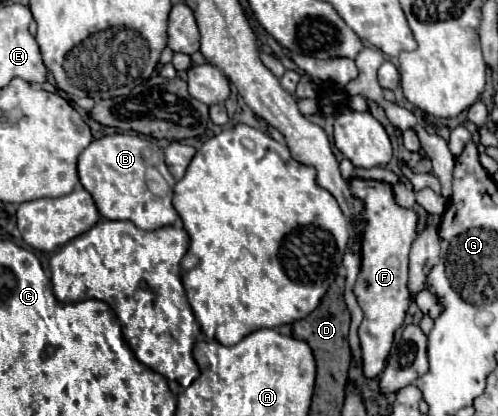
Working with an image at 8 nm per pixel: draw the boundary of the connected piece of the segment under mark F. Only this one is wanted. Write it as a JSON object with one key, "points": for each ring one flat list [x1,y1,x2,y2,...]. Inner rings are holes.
{"points":[[349,179,353,195,365,203,365,231,361,251,361,271,355,283,355,295,363,309,363,321,359,325,359,341,363,353,365,377,375,377,383,371,385,359,393,345,393,333,401,327,411,295,407,291,409,249,417,239,417,213,413,209,399,207,393,197,393,189,383,181]]}

